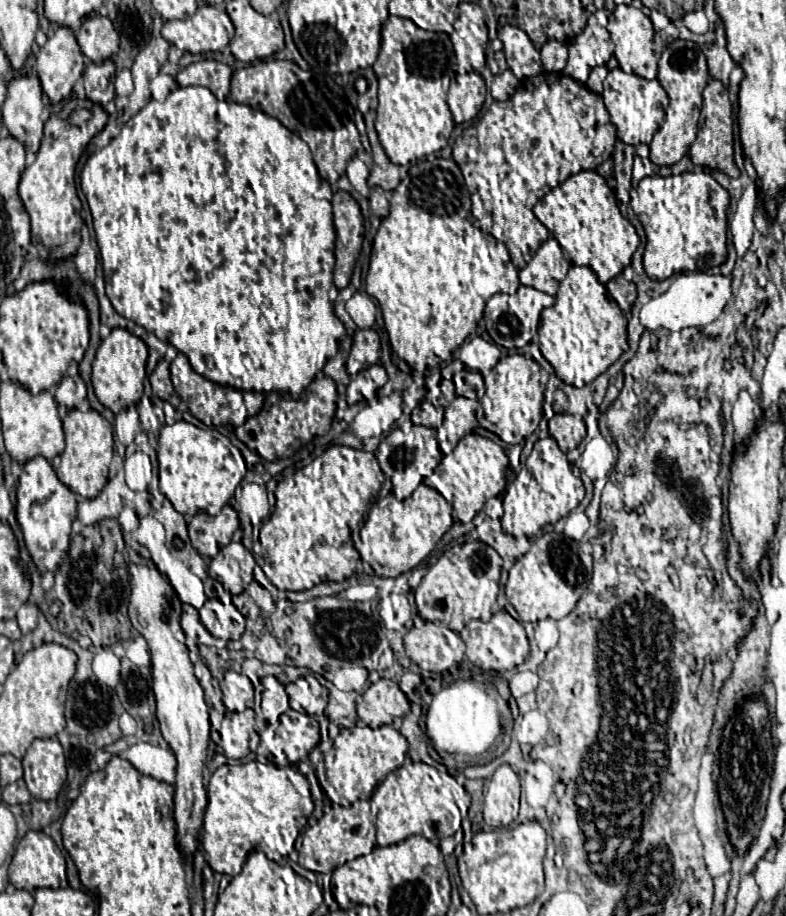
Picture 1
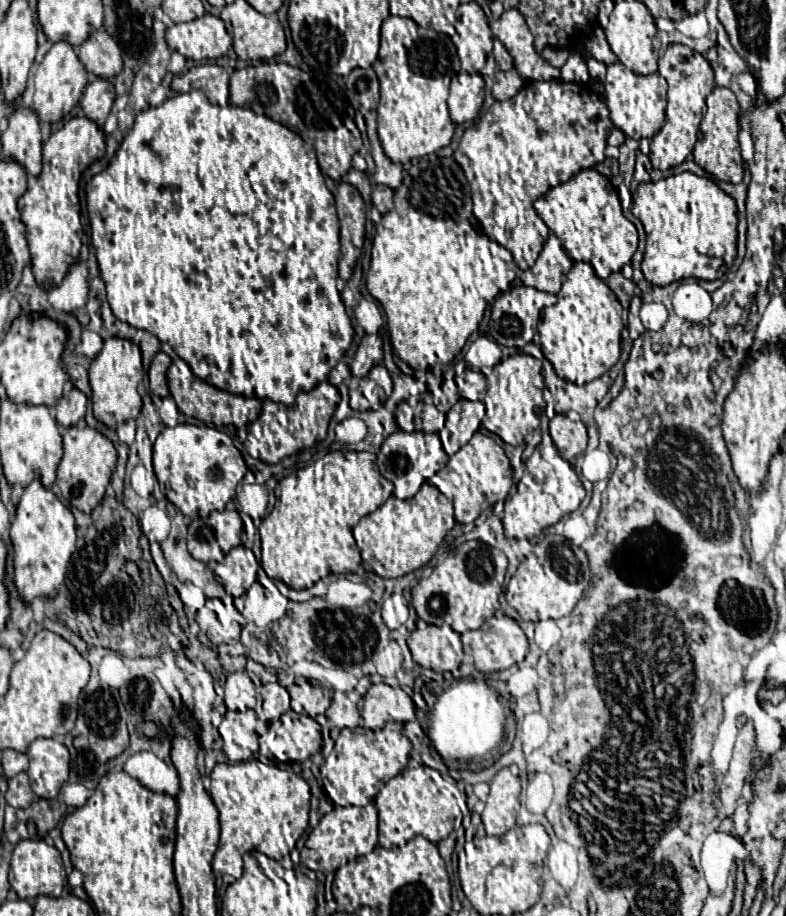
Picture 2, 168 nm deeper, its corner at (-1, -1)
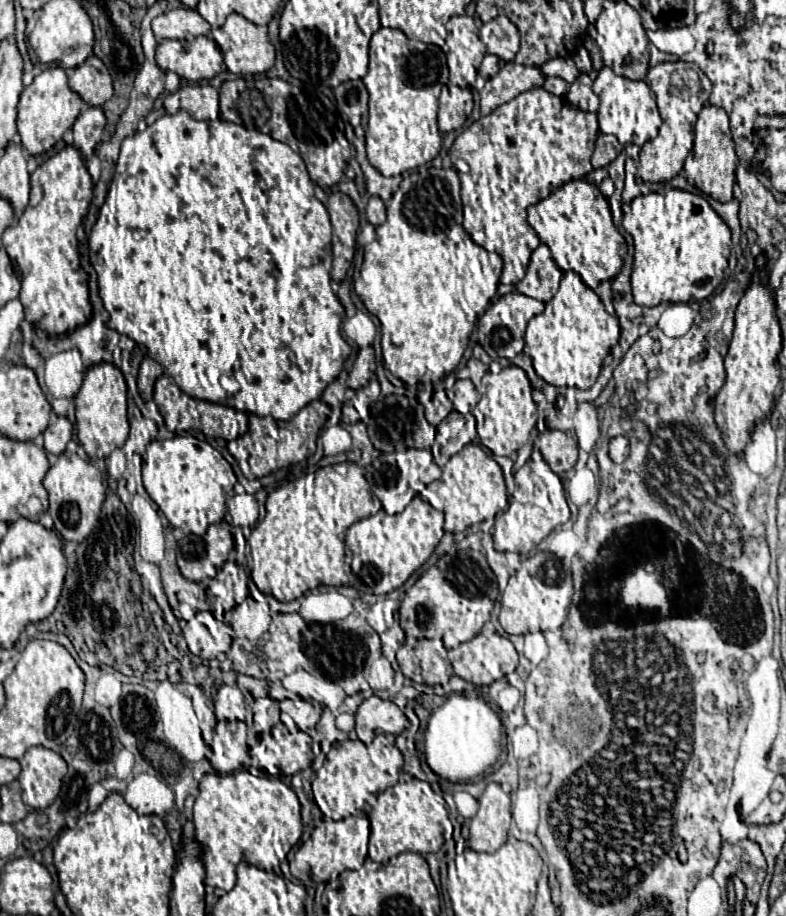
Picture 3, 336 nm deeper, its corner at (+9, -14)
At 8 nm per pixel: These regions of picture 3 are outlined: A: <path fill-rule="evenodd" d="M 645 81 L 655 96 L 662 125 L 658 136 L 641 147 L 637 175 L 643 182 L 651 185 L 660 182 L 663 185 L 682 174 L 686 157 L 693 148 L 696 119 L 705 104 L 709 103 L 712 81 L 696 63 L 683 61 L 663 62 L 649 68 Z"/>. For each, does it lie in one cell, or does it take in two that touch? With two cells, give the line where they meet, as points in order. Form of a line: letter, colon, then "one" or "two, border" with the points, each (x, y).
A: one

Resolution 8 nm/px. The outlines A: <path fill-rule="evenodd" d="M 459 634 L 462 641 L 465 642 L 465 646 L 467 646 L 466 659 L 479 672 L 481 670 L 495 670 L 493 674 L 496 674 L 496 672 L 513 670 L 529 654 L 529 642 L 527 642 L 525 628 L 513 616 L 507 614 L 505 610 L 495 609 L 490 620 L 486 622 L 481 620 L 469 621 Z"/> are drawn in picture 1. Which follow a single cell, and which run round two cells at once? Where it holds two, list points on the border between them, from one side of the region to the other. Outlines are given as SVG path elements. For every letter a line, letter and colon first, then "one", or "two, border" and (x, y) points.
A: one

